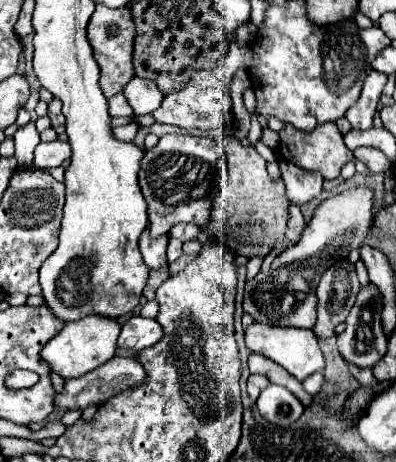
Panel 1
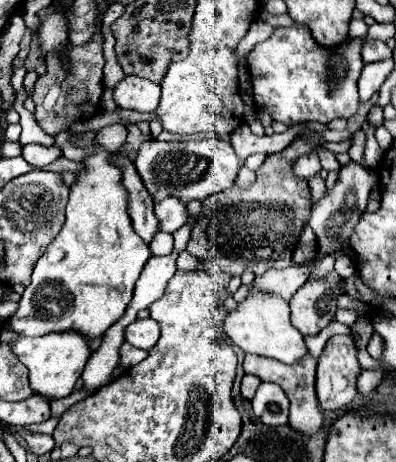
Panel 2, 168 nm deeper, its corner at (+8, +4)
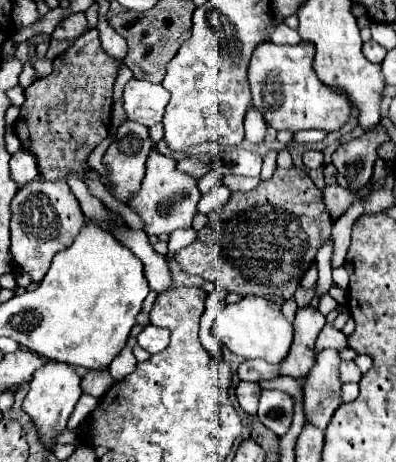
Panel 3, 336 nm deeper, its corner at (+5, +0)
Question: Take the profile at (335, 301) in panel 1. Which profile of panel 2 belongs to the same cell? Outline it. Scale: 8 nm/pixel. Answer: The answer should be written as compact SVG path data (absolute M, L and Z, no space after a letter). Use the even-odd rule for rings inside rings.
M332 270L324 280L312 280L296 292L290 300L292 324L302 332L316 336L324 326L334 320L338 310L338 296L342 296L340 288L342 278L336 270Z

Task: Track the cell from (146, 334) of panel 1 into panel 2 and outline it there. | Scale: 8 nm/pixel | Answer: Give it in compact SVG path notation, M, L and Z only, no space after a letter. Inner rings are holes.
M138 318L136 322L132 322L126 328L126 342L142 348L142 350L150 350L160 338L160 326L152 320L152 318Z

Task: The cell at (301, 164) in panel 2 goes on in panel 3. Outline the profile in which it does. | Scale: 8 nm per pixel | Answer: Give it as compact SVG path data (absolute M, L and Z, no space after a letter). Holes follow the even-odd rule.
M309 150L303 154L303 164L305 168L319 168L323 166L323 154L319 150Z

